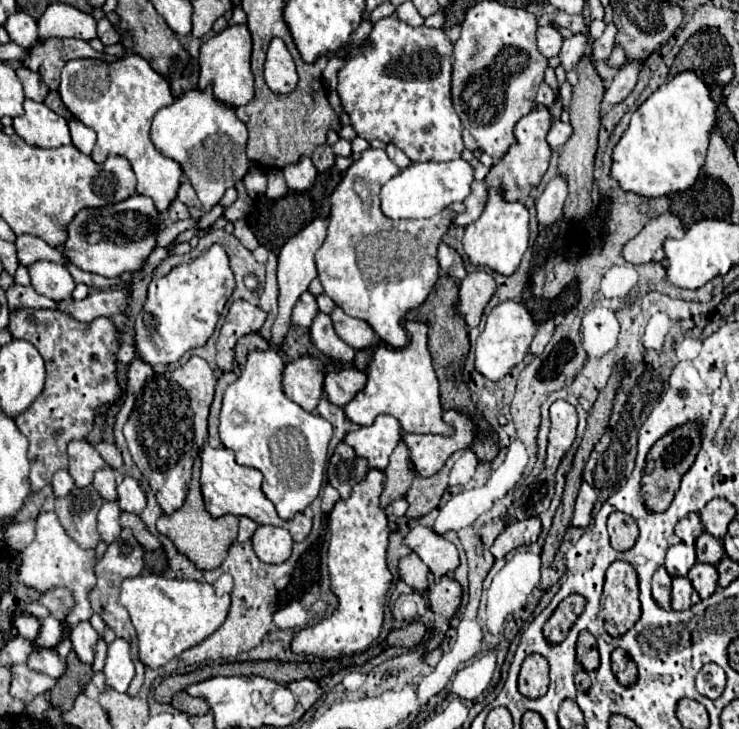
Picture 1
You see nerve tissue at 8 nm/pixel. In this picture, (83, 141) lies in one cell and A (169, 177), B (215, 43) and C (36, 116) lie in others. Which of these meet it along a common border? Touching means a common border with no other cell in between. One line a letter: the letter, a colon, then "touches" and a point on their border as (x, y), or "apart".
A: touches (89, 127)
B: apart
C: touches (69, 131)

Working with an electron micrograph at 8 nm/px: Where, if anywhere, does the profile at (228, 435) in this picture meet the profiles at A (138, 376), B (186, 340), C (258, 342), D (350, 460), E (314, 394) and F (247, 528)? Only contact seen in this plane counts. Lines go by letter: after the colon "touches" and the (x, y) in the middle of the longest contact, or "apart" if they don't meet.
A: apart
B: apart
C: touches (252, 351)
D: touches (325, 470)
E: touches (288, 397)
F: apart

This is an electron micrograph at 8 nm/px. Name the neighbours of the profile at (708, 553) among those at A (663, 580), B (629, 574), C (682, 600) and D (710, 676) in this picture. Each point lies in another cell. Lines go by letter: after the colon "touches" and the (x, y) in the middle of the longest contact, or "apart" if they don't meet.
A: apart
B: apart
C: apart
D: apart

